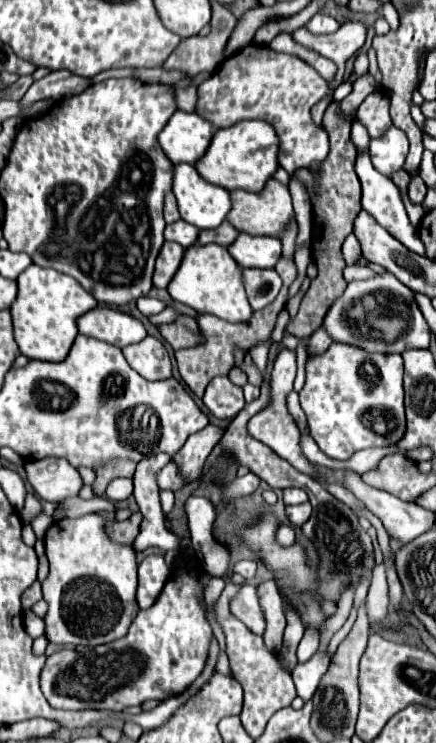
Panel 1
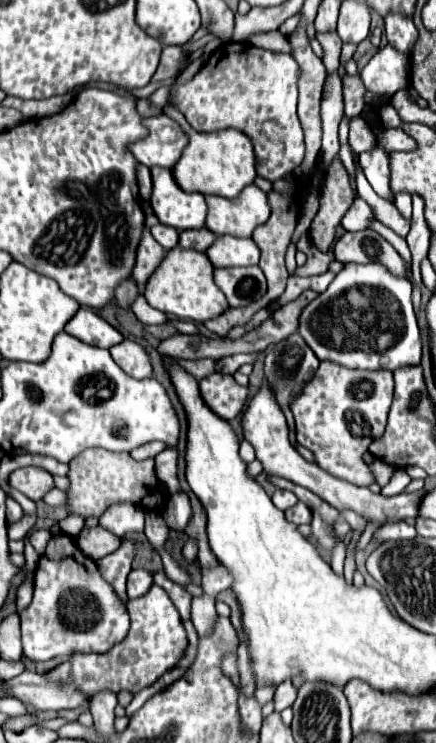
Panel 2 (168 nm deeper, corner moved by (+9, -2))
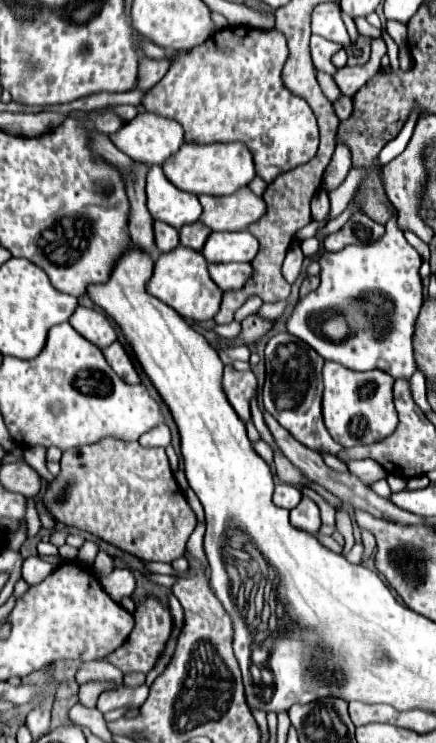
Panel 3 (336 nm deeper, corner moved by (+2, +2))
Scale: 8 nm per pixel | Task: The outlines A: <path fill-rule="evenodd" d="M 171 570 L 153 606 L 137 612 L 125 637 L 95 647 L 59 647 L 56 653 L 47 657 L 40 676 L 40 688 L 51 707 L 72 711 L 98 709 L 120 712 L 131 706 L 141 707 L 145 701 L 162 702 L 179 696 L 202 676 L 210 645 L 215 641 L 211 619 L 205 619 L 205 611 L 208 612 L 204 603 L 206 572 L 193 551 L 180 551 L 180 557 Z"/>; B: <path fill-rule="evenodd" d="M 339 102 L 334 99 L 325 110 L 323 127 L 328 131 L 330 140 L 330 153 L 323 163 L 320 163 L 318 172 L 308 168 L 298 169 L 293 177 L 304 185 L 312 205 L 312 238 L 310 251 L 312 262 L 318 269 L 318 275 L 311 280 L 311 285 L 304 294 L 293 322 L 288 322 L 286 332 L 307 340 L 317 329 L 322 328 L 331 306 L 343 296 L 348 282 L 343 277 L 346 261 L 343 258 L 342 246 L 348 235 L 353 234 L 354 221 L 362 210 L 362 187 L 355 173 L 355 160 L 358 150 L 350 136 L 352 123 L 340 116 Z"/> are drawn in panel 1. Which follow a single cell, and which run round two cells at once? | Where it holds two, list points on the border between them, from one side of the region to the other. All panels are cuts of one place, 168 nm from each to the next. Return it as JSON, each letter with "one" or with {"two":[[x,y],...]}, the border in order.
{"A":"one","B":"one"}

